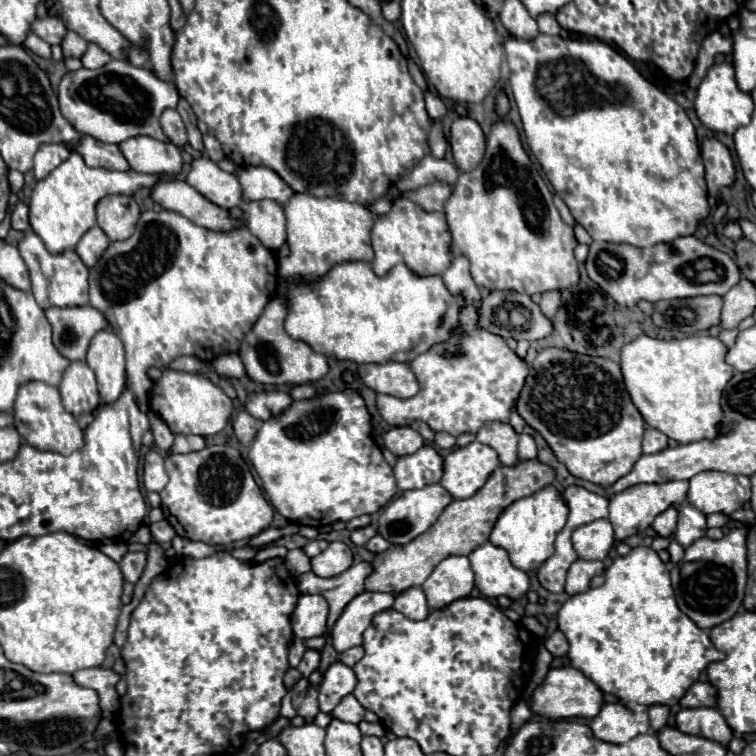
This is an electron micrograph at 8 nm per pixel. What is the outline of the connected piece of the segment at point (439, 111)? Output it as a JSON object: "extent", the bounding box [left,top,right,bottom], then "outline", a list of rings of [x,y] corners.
{"extent":[425,92,447,118],"outline":[[[427,92],[427,94],[425,94],[425,102],[427,102],[427,112],[429,112],[431,118],[443,118],[443,116],[445,116],[447,106],[443,104],[443,100],[441,100],[437,94]]]}

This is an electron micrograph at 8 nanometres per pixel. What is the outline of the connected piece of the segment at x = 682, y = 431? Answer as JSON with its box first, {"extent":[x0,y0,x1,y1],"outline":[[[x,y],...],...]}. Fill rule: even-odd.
{"extent":[621,334,733,444],"outline":[[[641,334],[621,348],[625,388],[643,420],[667,438],[679,444],[713,438],[721,424],[721,392],[733,376],[733,368],[725,362],[725,354],[725,344],[713,336],[657,340]]]}

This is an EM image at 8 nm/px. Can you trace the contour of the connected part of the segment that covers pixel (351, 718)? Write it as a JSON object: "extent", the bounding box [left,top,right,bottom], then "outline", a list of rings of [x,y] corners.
{"extent":[331,694,365,724],"outline":[[[353,694],[345,696],[337,708],[333,708],[331,712],[331,718],[337,718],[337,720],[343,720],[343,722],[351,722],[351,724],[359,724],[365,716],[365,708],[357,702],[357,698]]]}

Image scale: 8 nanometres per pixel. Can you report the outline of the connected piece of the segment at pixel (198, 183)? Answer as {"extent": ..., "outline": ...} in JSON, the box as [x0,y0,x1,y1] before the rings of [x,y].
{"extent":[187,156,241,210],"outline":[[[201,156],[191,162],[187,184],[213,204],[229,210],[241,204],[241,184],[237,176],[221,170],[213,160]]]}

